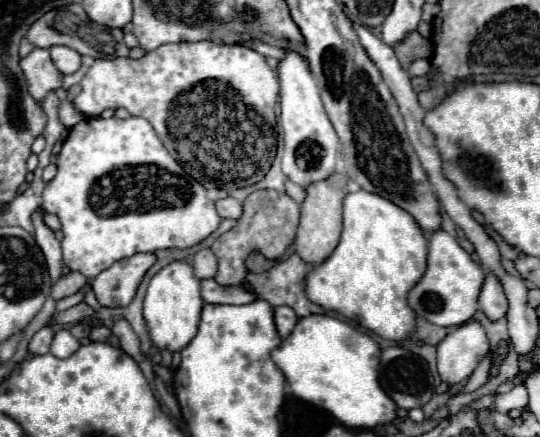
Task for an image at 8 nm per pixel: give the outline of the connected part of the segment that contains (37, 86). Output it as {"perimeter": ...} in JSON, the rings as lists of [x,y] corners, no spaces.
{"perimeter":[[[34,48],[28,56],[20,58],[20,68],[24,72],[28,92],[36,102],[42,102],[48,92],[62,86],[62,72],[54,66],[48,50]]]}

